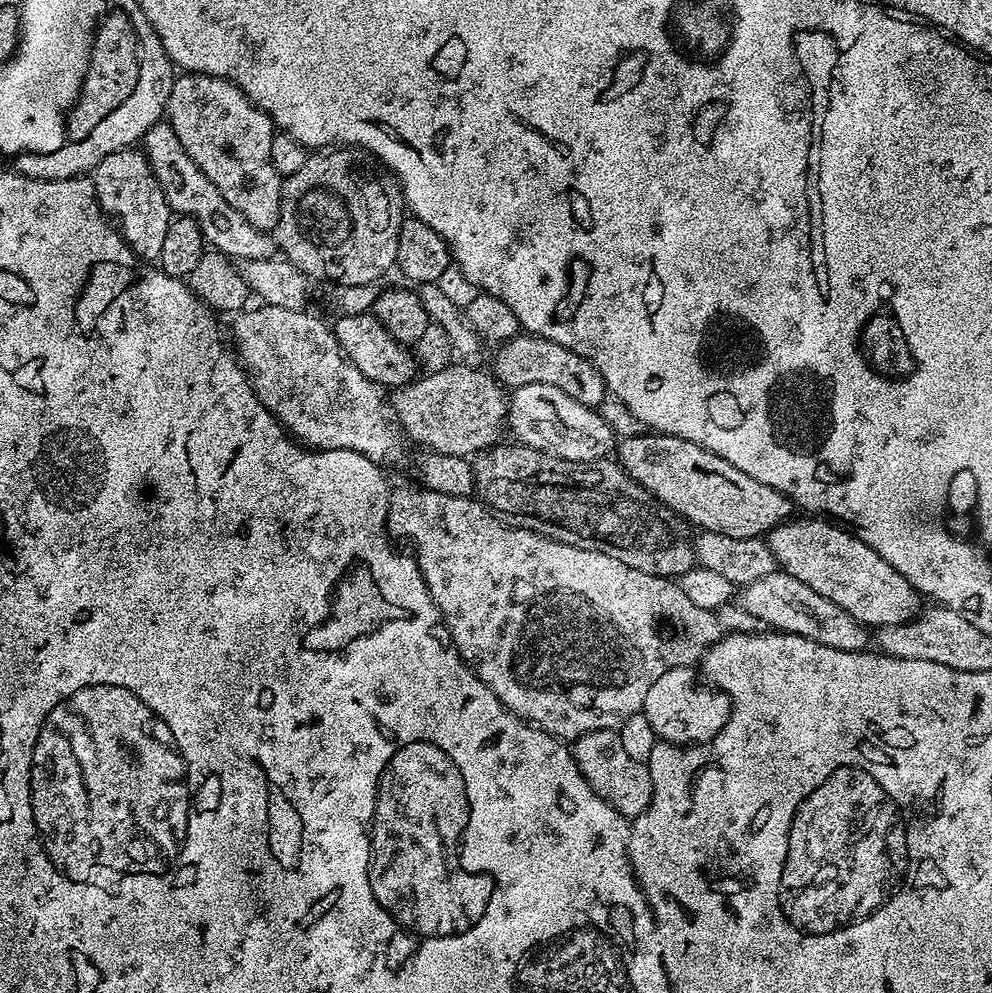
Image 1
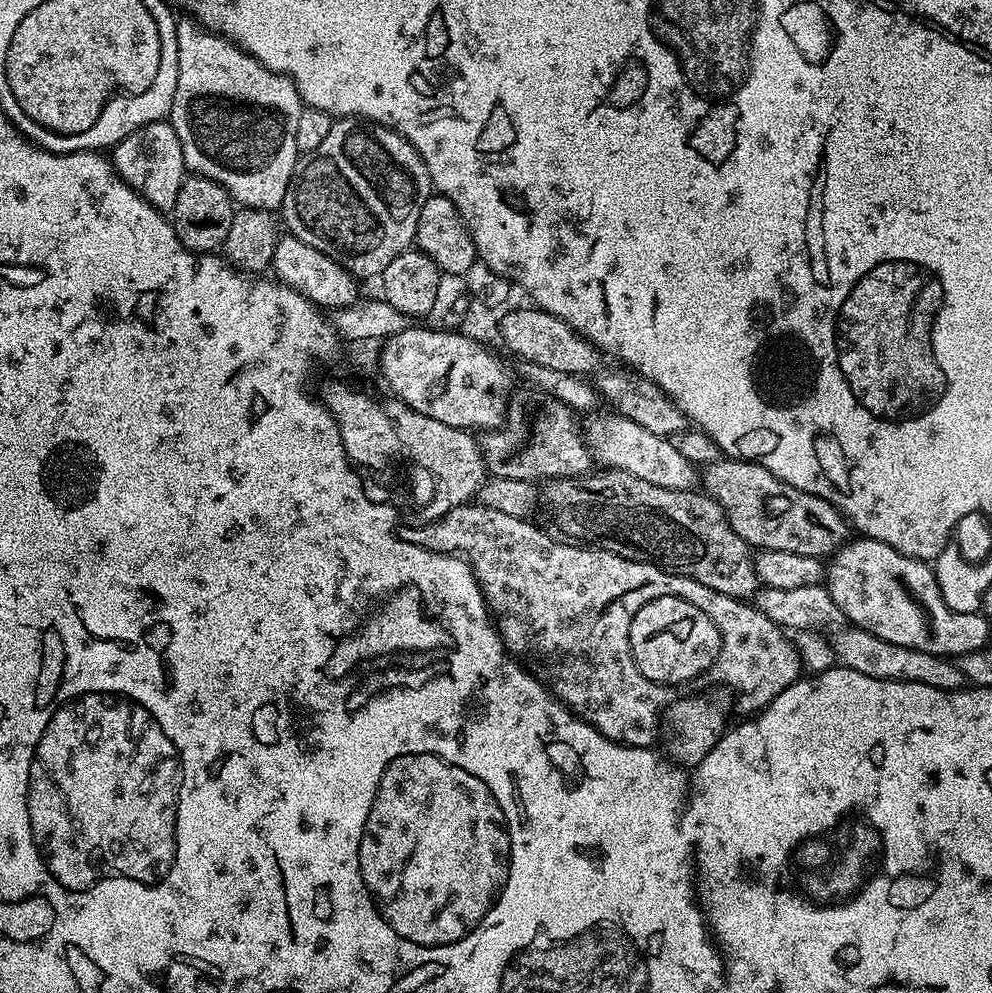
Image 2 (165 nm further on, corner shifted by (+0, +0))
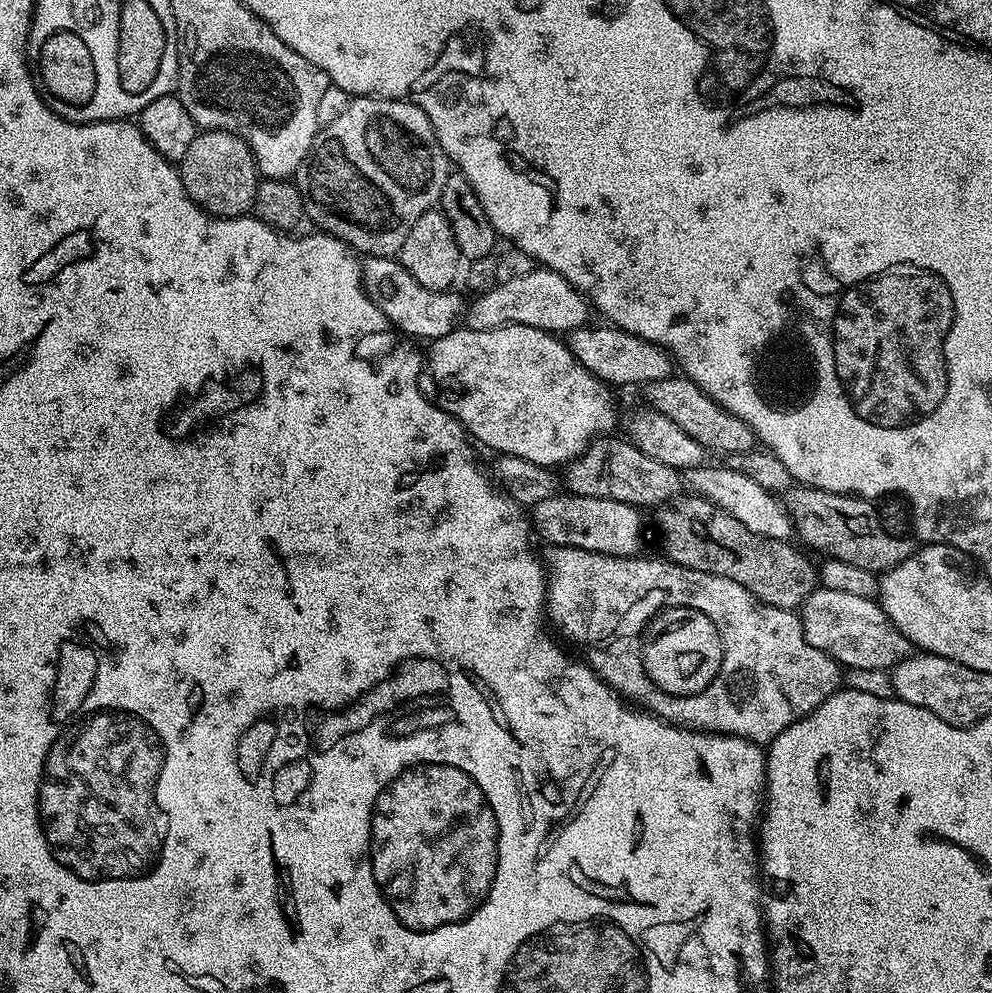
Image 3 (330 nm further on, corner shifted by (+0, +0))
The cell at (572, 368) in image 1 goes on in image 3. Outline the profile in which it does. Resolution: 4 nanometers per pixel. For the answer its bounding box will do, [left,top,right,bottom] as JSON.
[642,374,757,453]

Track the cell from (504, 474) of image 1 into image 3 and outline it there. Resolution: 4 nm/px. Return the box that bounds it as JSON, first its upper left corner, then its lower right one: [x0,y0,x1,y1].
[655,494,818,610]

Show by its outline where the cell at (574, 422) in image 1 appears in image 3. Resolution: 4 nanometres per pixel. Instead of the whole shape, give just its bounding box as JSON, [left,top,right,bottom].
[686,466,794,541]

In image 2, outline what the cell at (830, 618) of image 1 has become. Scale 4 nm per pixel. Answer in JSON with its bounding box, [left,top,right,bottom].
[830,626,966,692]

